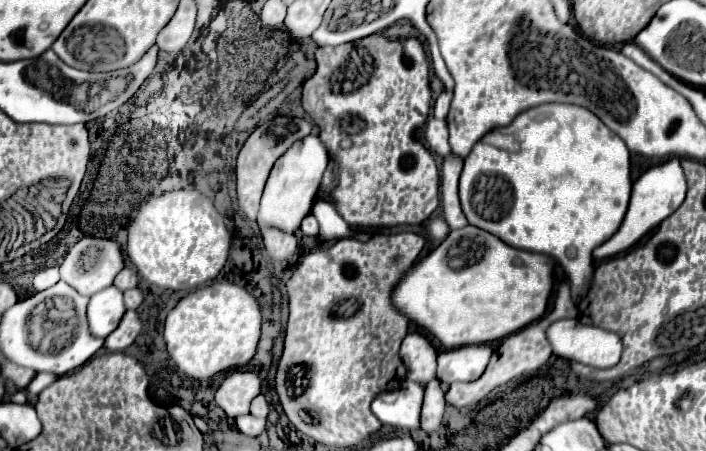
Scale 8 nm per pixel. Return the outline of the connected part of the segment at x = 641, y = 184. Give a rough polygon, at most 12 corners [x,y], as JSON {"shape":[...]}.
{"shape":[[680,160],[646,170],[610,238],[608,254],[628,250],[686,198]]}

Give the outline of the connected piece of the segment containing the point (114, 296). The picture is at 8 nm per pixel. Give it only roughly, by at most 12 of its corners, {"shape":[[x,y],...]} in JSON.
{"shape":[[108,286],[88,304],[88,328],[106,338],[126,312],[122,292]]}

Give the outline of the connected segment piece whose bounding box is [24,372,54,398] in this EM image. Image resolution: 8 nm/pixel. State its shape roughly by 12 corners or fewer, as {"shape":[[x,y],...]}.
{"shape":[[36,372],[24,390],[30,398],[38,396],[54,382],[48,372]]}

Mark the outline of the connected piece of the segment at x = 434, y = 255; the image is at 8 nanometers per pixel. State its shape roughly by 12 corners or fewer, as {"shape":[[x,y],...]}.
{"shape":[[468,224],[392,306],[444,350],[542,318],[552,258]]}

